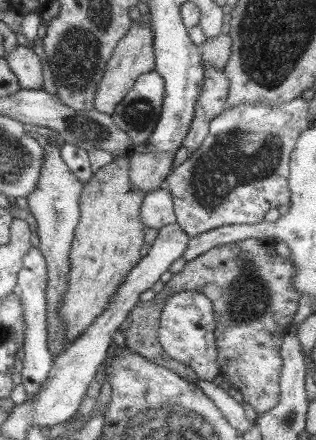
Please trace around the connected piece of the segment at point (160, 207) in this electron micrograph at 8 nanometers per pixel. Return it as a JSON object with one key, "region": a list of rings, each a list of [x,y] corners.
{"region":[[[167,185],[146,193],[141,204],[141,220],[149,229],[161,229],[176,223],[174,203]]]}

